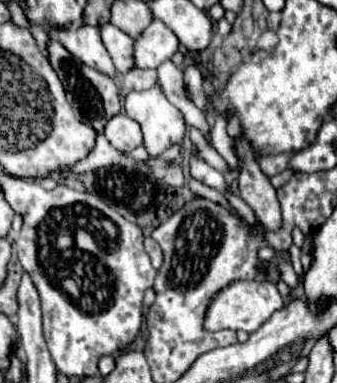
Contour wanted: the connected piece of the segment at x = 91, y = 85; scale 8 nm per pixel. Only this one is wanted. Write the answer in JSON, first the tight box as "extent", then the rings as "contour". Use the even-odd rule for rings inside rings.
{"extent":[47,37,121,133],"contour":[[[51,37],[47,41],[47,53],[49,53],[49,63],[53,67],[53,71],[57,73],[57,77],[61,79],[61,83],[65,85],[69,103],[73,105],[73,111],[77,115],[77,119],[89,127],[93,127],[97,133],[103,133],[105,123],[119,113],[121,103],[119,103],[119,89],[115,85],[115,81],[109,75],[103,75],[99,71],[95,71],[93,67],[87,67],[83,63],[77,63],[71,53],[55,39]]]}

